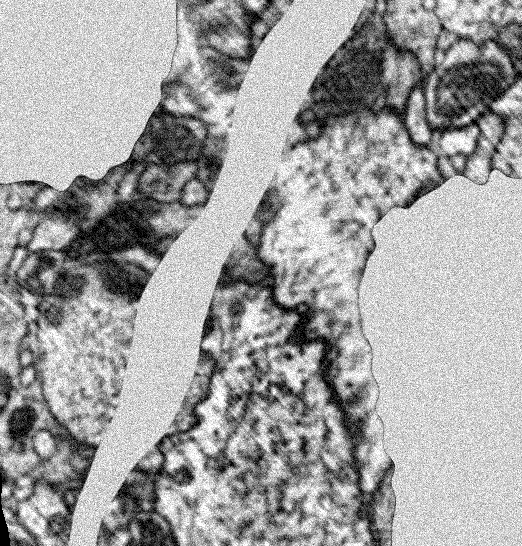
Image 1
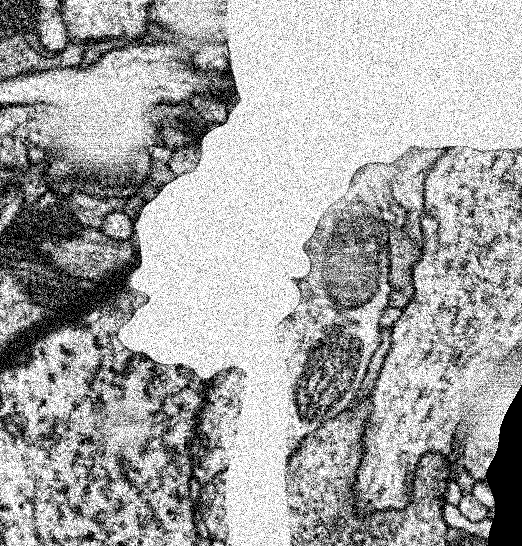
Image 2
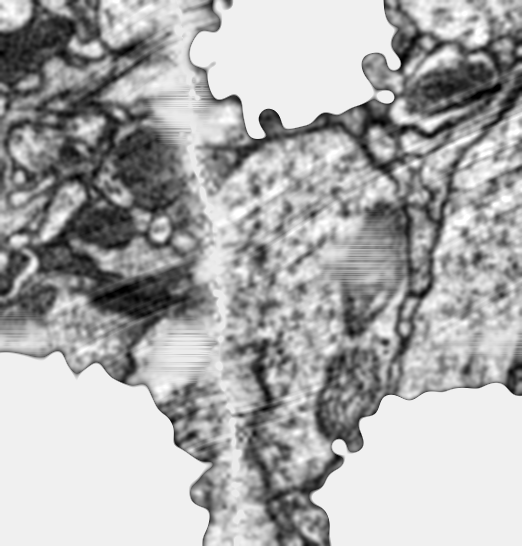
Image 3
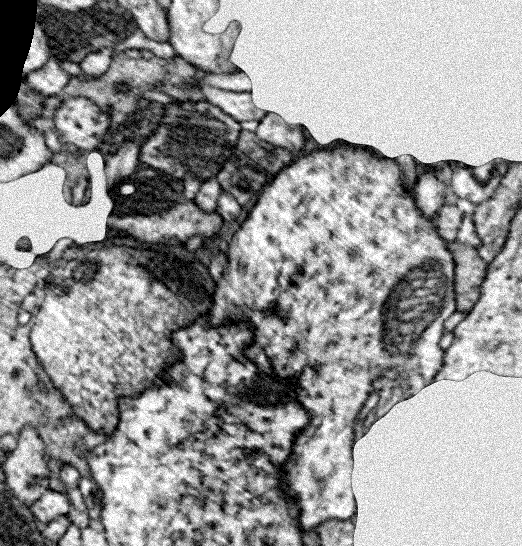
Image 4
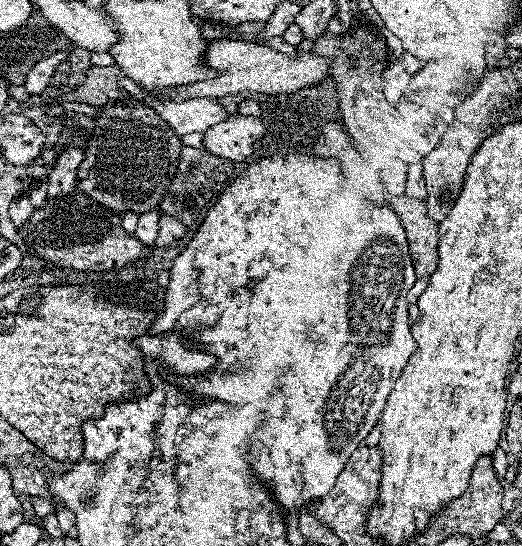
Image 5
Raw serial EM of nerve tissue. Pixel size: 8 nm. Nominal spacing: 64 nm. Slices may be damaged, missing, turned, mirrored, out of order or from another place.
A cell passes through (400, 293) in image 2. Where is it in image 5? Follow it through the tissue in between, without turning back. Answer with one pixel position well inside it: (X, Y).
(423, 230)

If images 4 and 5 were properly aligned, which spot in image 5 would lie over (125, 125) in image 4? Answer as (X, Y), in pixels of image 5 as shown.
(64, 144)

